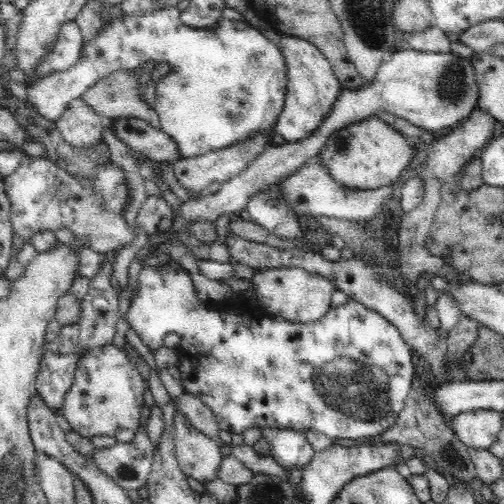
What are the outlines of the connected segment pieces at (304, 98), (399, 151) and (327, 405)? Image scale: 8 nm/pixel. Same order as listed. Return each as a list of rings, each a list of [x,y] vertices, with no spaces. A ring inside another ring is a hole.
[[[279,34],[281,51],[287,68],[285,106],[278,116],[275,130],[286,141],[296,142],[310,136],[331,111],[342,86],[322,51],[304,38]]]
[[[374,115],[363,121],[345,126],[330,136],[328,142],[326,142],[326,146],[322,148],[322,152],[320,152],[317,158],[324,163],[324,167],[328,169],[328,173],[340,185],[344,185],[348,189],[366,190],[392,185],[402,176],[402,172],[408,168],[408,164],[412,162],[414,154],[416,154],[416,146],[410,146],[408,138],[400,130],[396,130],[396,128],[386,124],[378,115]]]
[[[168,261],[162,266],[148,266],[143,264],[139,271],[137,288],[139,292],[132,299],[126,318],[129,326],[132,327],[140,337],[140,340],[149,350],[158,350],[163,346],[163,338],[170,332],[176,332],[180,336],[180,347],[187,350],[187,353],[178,357],[178,370],[180,370],[181,385],[185,392],[189,392],[202,400],[214,413],[214,418],[218,423],[220,431],[228,431],[233,437],[239,439],[241,433],[249,428],[276,428],[291,429],[296,431],[318,431],[323,432],[329,438],[334,439],[354,439],[372,437],[380,435],[384,430],[393,426],[400,412],[404,408],[404,402],[410,388],[412,388],[412,376],[414,376],[414,364],[412,363],[412,348],[400,335],[396,325],[386,320],[380,313],[366,308],[362,303],[349,299],[346,304],[339,307],[331,307],[318,322],[290,322],[283,318],[274,316],[264,316],[264,318],[252,318],[252,316],[242,316],[234,314],[228,310],[214,310],[206,304],[202,304],[196,298],[196,293],[191,281],[189,272],[184,270],[178,262]]]

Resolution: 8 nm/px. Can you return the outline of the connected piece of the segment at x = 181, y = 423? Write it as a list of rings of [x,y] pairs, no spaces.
[[[172,398],[174,401],[172,424],[175,456],[180,469],[185,477],[192,477],[200,483],[217,480],[224,457],[214,439],[192,429],[185,416],[176,409],[177,400],[178,398]]]

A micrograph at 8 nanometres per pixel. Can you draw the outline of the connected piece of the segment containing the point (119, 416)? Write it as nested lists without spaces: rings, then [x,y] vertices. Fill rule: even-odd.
[[[112,343],[86,350],[76,362],[73,383],[68,388],[59,411],[68,420],[72,431],[83,438],[97,435],[114,437],[120,430],[140,428],[139,418],[143,394],[148,390],[147,380],[134,368],[134,362]]]

